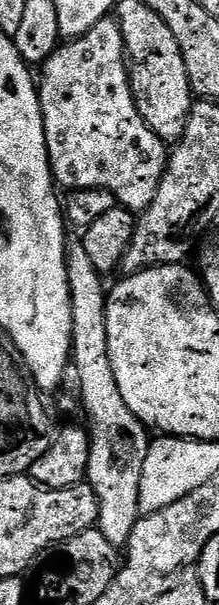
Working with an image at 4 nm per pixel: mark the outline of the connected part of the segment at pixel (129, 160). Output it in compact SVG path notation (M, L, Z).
M115 18L98 21L82 37L61 42L39 71L40 108L53 180L64 189L106 189L126 210L145 211L158 193L170 151L138 113Z

